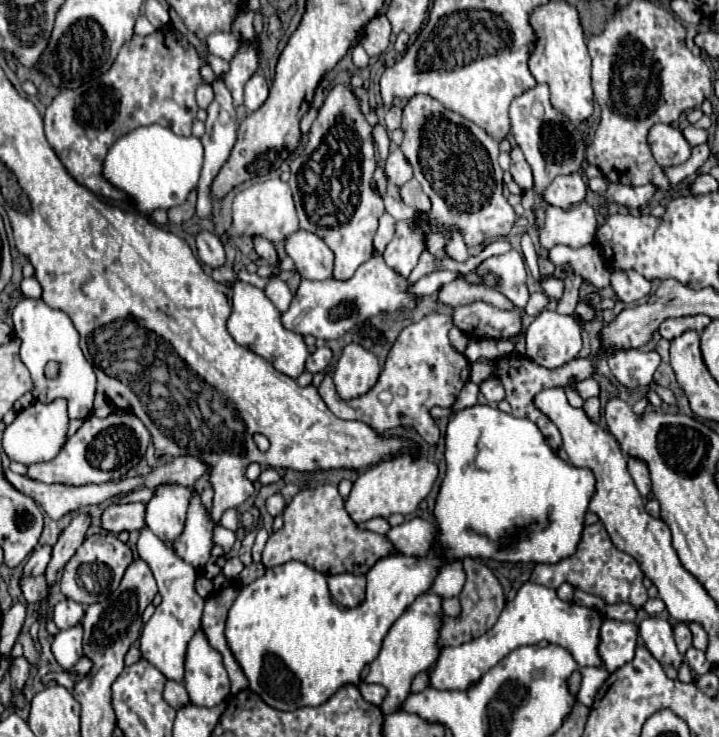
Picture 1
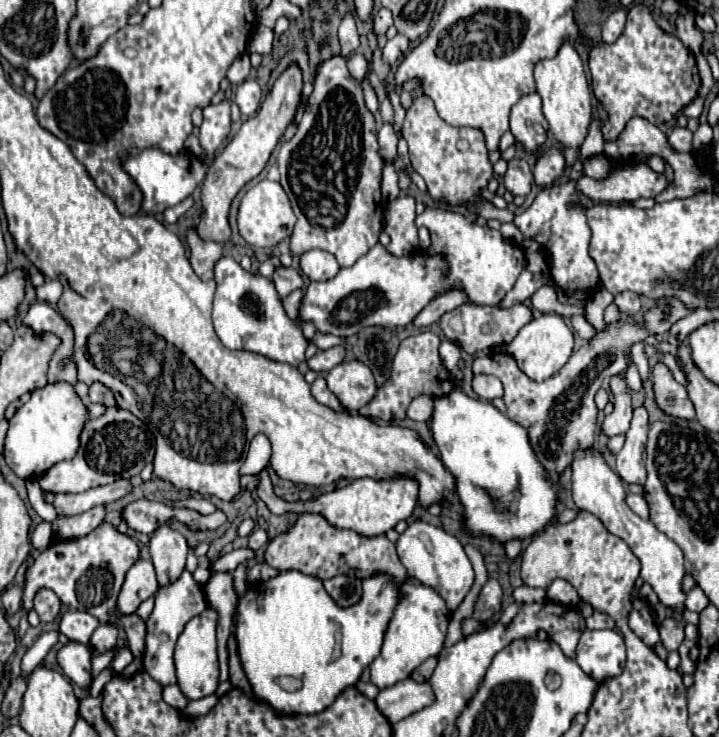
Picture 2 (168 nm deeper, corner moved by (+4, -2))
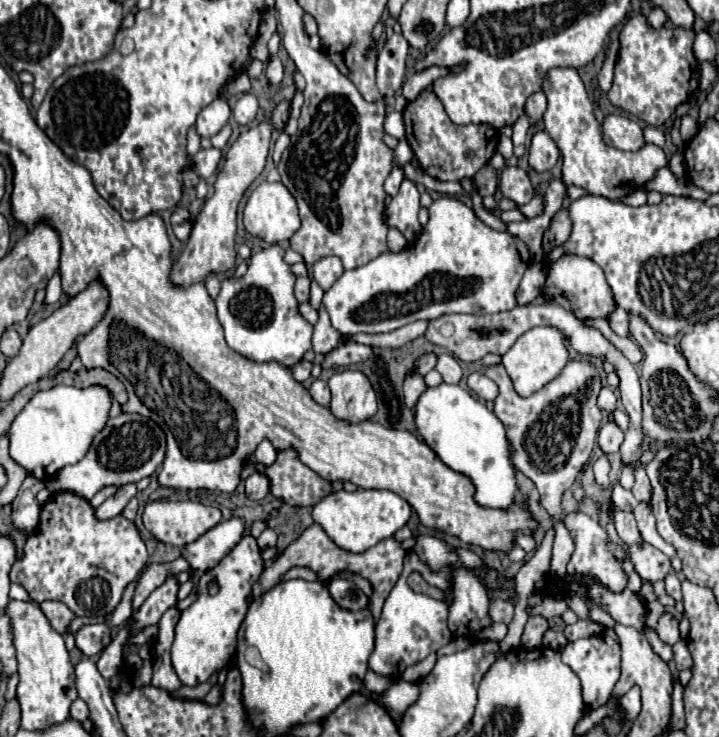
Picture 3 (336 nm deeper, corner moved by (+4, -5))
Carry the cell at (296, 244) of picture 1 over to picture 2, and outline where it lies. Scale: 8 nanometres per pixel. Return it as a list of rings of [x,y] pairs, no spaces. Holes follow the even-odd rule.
[[[308,250],[300,256],[300,268],[310,280],[330,280],[340,270],[336,258],[324,250]]]

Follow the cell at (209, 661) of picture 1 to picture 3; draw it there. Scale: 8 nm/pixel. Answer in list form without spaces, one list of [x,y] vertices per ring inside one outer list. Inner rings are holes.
[[[246,535],[232,553],[228,553],[216,569],[204,573],[198,579],[198,599],[180,615],[176,625],[176,639],[172,645],[172,665],[184,685],[204,683],[212,673],[224,669],[236,653],[236,633],[252,601],[252,585],[264,571],[264,559],[260,547],[252,535]],[[216,579],[220,589],[216,595],[208,593],[210,581]]]

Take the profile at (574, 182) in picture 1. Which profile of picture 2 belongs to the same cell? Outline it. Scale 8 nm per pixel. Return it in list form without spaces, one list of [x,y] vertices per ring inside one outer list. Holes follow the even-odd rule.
[[[550,148],[536,162],[536,168],[534,168],[534,182],[536,182],[536,186],[538,188],[552,186],[564,174],[564,168],[566,168],[564,156],[558,150]]]

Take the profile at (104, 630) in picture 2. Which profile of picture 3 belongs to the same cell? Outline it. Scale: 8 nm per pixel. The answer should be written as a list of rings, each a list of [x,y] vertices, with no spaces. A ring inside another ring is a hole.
[[[134,579],[126,589],[124,589],[124,595],[122,595],[122,603],[116,607],[116,611],[110,615],[110,623],[112,625],[120,625],[120,623],[126,623],[132,615],[132,595],[134,595],[134,589],[136,589],[136,583],[138,579]]]

